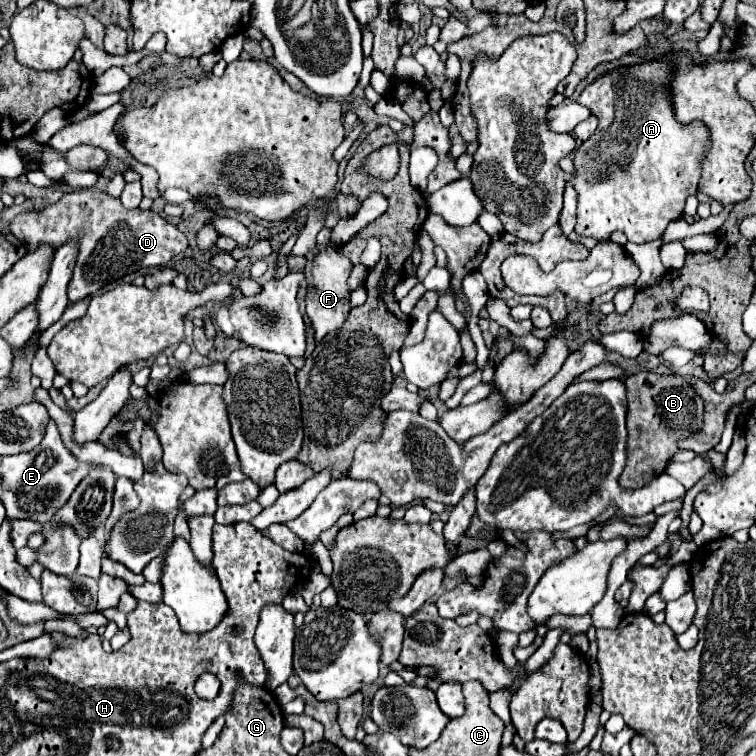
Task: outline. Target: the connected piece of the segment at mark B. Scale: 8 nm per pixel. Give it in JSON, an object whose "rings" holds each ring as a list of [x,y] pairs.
{"rings":[[[640,371],[624,381],[628,389],[628,463],[620,473],[624,489],[640,489],[658,477],[678,449],[676,441],[700,431],[704,405],[684,377]]]}

